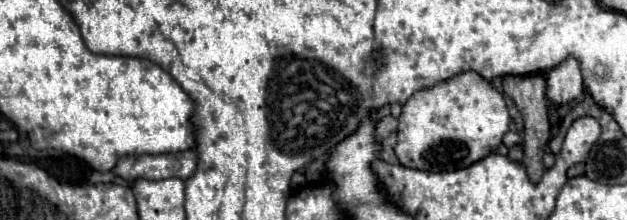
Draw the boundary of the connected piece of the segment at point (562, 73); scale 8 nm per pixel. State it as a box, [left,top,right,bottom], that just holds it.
[546,58,582,104]

